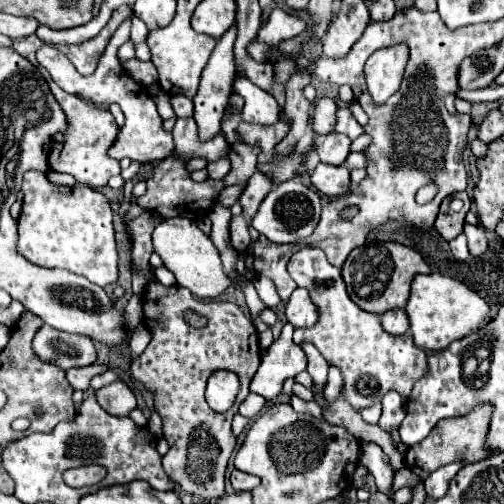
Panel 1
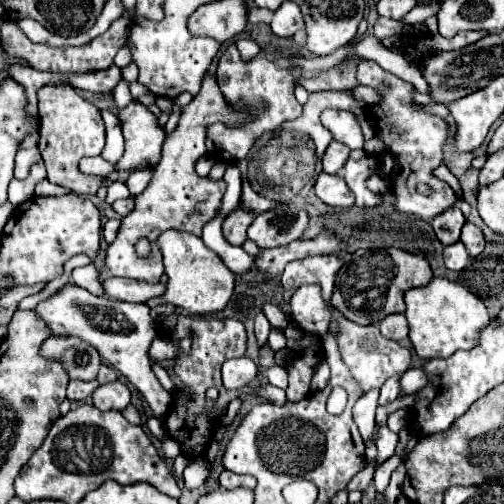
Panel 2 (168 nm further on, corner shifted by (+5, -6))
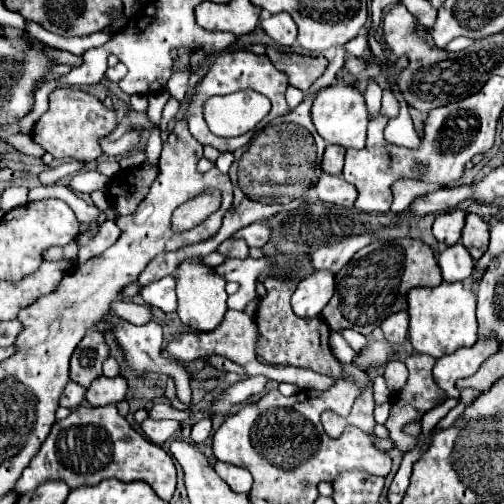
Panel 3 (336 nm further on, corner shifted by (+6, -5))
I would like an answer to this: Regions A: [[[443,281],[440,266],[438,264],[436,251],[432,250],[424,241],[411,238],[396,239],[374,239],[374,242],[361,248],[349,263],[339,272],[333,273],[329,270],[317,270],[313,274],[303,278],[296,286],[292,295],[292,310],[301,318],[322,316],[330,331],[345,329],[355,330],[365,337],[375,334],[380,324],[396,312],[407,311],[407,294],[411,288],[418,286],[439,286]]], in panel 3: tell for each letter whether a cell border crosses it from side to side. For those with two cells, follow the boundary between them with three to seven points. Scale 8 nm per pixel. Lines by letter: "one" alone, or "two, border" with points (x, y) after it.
A: two, border (334, 273), (334, 292), (322, 308), (320, 315)

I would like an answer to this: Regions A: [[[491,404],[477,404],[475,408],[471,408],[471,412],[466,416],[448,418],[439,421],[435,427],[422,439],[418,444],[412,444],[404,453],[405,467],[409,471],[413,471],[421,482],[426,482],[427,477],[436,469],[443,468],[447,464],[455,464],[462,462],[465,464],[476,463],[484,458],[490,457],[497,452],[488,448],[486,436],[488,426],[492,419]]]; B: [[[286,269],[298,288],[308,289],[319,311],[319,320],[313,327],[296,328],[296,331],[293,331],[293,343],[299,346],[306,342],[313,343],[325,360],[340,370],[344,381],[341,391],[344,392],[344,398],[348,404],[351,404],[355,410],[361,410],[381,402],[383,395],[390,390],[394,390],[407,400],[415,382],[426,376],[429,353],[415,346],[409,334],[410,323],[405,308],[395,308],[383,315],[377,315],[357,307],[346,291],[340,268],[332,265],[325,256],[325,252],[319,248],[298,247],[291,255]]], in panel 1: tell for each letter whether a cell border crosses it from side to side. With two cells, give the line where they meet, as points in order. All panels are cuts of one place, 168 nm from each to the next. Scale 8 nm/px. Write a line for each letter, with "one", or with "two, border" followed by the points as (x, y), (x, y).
A: one
B: two, border (380, 315), (381, 326), (389, 333), (393, 335), (408, 333)

